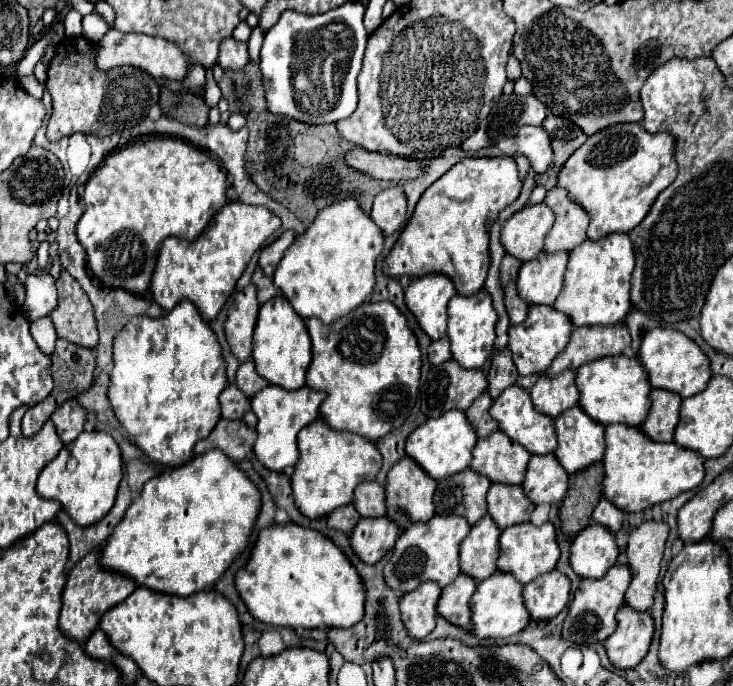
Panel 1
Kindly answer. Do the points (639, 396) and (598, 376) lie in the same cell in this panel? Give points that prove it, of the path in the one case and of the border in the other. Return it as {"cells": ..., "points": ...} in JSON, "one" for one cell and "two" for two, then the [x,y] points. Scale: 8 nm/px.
{"cells":"one","points":[[608,377]]}

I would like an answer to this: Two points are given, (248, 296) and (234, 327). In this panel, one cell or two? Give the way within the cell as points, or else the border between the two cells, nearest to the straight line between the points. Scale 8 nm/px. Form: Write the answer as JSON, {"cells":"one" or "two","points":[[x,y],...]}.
{"cells":"one","points":[[238,316]]}

